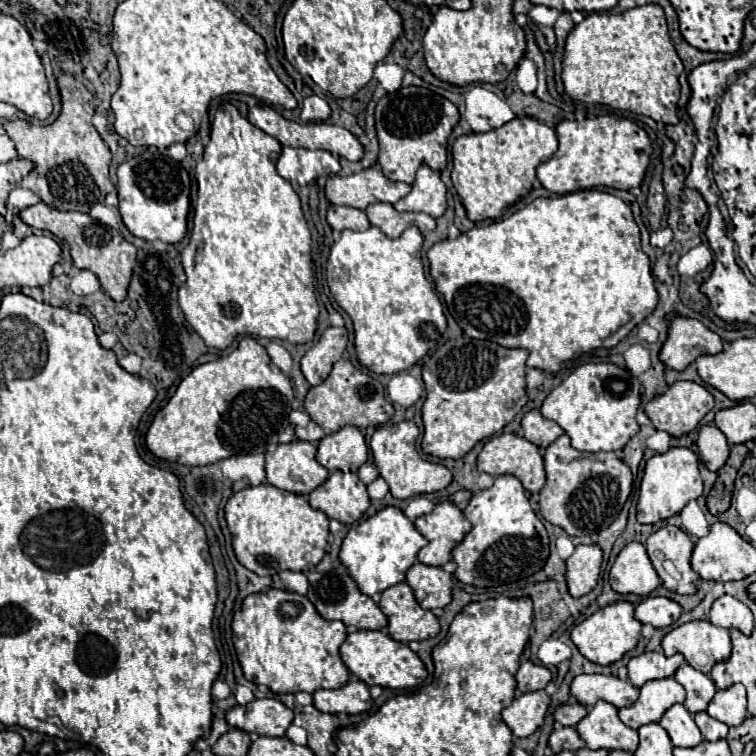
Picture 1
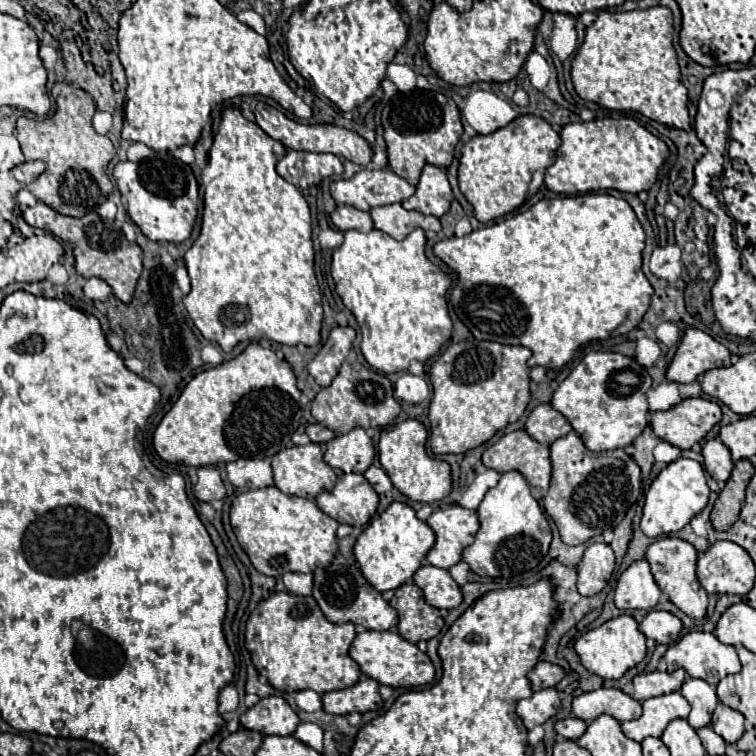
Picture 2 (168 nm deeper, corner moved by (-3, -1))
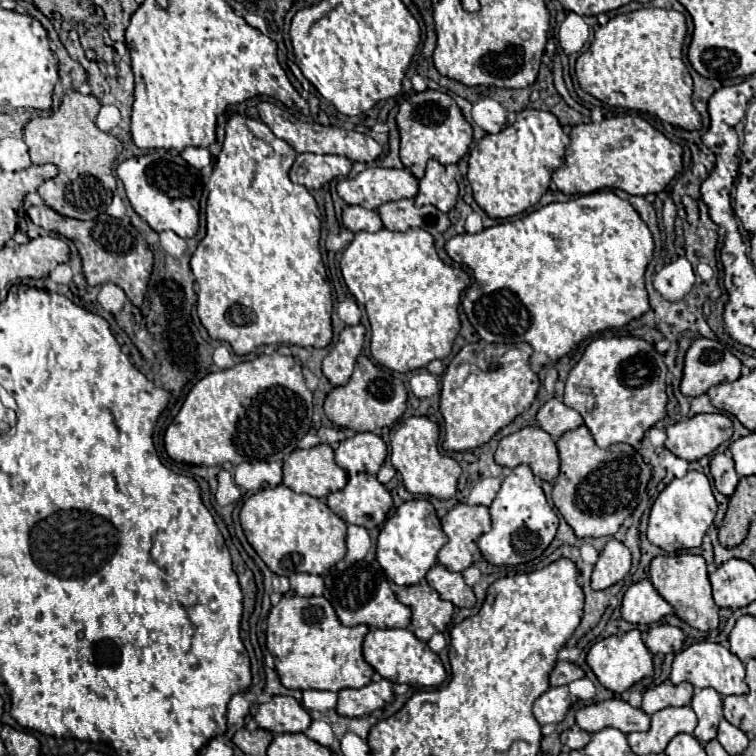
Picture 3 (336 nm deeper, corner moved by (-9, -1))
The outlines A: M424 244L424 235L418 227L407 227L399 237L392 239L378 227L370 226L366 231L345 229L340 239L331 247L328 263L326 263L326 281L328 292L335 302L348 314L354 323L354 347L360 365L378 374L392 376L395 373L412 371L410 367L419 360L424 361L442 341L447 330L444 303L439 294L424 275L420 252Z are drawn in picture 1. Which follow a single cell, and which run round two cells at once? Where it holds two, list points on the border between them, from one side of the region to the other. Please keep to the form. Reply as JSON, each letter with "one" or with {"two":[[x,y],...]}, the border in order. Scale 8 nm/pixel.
{"A":"one"}

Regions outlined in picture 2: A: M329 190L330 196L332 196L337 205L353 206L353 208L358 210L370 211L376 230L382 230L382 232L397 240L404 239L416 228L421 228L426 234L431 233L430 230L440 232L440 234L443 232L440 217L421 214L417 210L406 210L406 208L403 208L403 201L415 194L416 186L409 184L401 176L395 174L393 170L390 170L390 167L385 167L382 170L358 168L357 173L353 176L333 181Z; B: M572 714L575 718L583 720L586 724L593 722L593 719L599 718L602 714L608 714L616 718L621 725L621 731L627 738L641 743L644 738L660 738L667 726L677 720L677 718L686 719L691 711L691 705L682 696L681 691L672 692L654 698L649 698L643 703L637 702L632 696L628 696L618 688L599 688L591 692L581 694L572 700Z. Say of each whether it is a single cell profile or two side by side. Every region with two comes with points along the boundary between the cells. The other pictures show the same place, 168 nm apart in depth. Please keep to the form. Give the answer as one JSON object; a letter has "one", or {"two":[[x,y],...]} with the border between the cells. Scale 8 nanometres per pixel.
{"A":{"two":[[401,203],[377,205],[369,210]]},"B":{"two":[[642,703],[641,713],[638,717],[620,723]]}}

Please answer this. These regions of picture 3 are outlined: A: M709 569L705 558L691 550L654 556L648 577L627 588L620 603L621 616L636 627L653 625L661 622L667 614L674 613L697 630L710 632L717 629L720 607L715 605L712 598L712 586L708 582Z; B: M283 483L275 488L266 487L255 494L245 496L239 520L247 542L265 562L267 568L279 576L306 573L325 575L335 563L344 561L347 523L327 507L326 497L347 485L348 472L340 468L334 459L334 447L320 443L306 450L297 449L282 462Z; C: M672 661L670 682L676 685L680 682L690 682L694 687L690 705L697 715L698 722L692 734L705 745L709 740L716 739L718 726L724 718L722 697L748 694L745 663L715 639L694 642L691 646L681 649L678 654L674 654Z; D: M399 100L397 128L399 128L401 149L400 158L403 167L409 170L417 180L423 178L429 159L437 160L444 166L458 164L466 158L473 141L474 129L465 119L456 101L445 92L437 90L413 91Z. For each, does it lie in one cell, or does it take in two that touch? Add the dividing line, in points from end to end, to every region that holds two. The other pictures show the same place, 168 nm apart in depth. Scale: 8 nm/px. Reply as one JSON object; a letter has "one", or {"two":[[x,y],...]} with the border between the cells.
{"A":{"two":[[648,576],[656,591],[673,608],[674,612]]},"B":{"two":[[282,484],[294,491],[313,495],[324,500]]},"C":{"two":[[694,688],[710,686],[721,697]]},"D":"one"}

